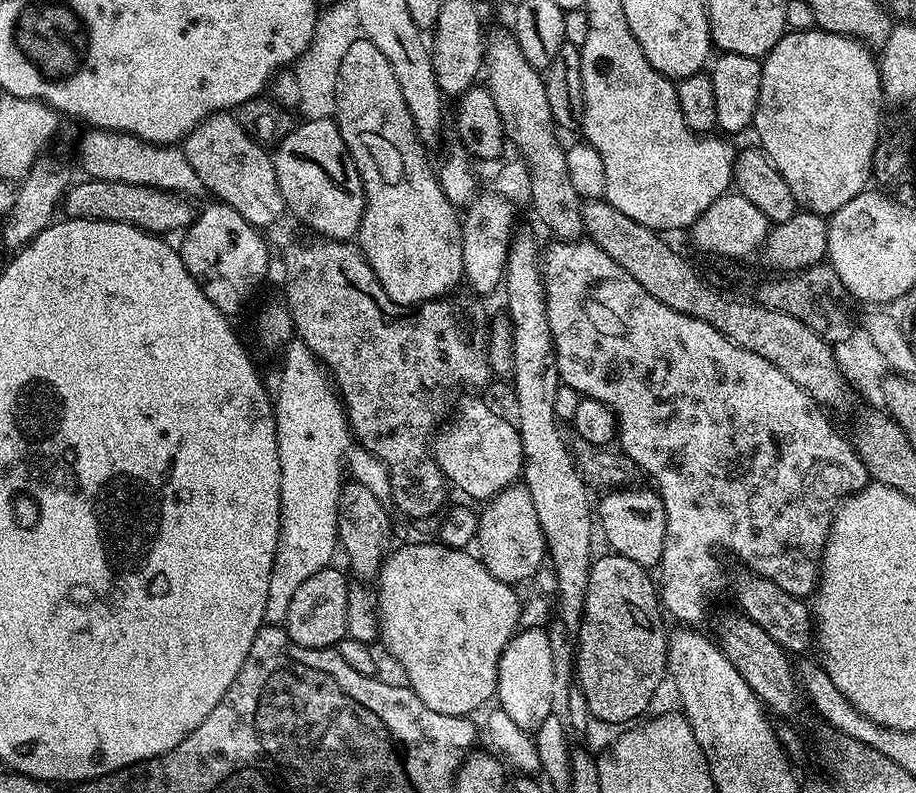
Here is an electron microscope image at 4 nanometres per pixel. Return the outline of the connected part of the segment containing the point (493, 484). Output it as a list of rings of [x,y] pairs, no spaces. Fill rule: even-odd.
[[[484,400],[461,402],[456,421],[445,423],[430,444],[432,456],[451,487],[453,484],[472,500],[487,502],[521,479],[524,470],[523,446],[517,425],[509,420],[499,416]]]

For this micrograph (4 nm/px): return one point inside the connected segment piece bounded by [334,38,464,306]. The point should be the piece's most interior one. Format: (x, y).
(411, 235)

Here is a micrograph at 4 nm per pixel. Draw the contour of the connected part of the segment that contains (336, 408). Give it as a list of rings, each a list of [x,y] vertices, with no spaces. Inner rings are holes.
[[[298,338],[283,345],[284,365],[280,368],[280,385],[274,388],[278,462],[280,463],[280,537],[274,554],[274,570],[270,570],[270,590],[266,594],[265,625],[283,625],[286,610],[298,591],[318,570],[333,563],[332,555],[338,552],[338,498],[346,480],[346,449],[350,444],[350,429],[344,415],[344,405],[325,369],[307,346]]]

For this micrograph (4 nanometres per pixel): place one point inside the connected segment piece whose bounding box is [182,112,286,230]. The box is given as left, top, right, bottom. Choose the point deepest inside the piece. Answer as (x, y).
(237, 169)

